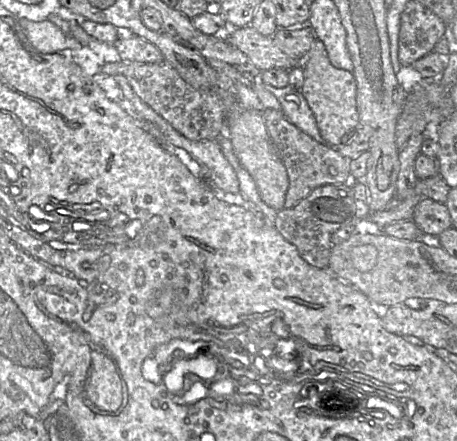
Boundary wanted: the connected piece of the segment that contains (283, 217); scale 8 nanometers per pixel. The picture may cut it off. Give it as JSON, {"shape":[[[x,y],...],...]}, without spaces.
{"shape":[[[352,183],[326,184],[315,188],[293,208],[278,211],[275,228],[298,250],[300,256],[311,266],[328,269],[333,247],[332,234],[347,223],[354,223],[355,204]]]}

